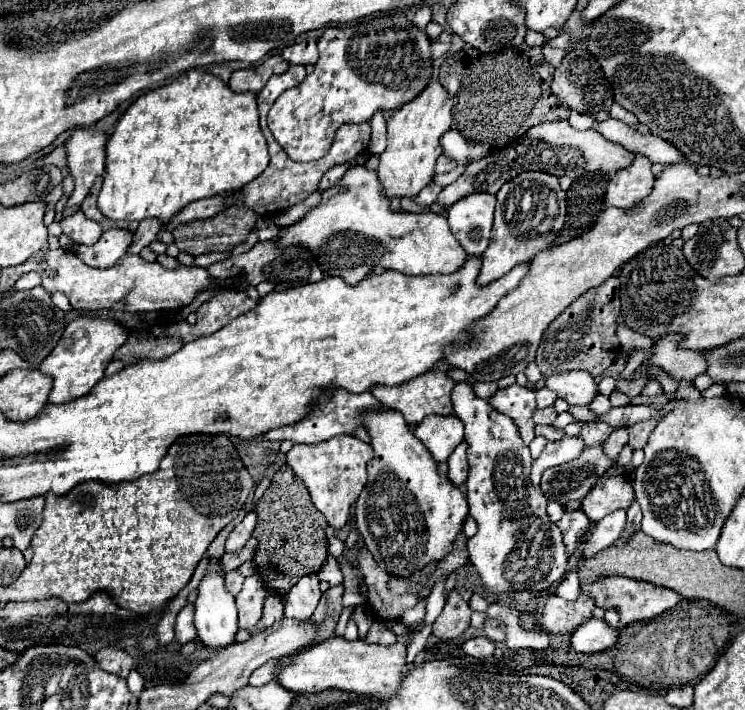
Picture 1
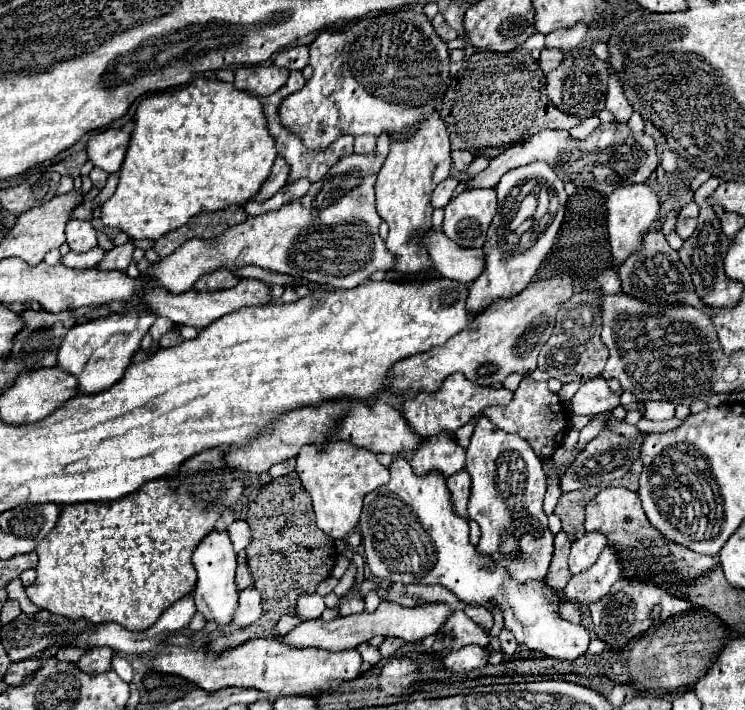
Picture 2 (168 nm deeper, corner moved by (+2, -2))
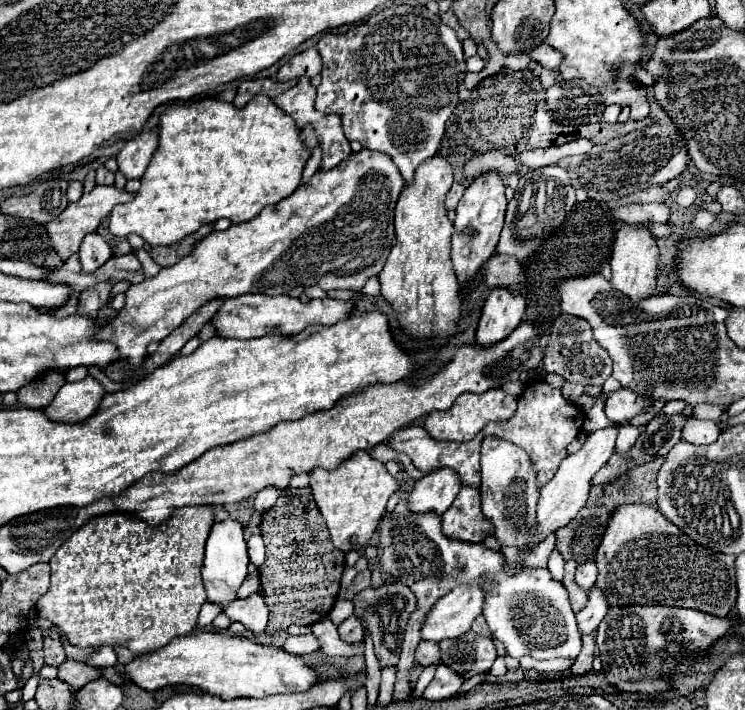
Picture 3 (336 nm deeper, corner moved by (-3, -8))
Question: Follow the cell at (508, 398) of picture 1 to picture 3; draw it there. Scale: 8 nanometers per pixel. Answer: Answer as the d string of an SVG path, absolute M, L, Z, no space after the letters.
M489 388L483 394L461 394L455 404L447 412L431 412L425 420L425 430L435 440L451 440L451 442L469 442L475 438L489 422L495 420L507 420L517 410L517 398L511 394L505 394L501 388Z

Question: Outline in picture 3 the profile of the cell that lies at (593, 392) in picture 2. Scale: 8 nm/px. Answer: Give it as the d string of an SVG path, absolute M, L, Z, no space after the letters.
M621 388L607 398L605 414L609 420L613 420L617 424L625 424L625 422L633 420L635 416L643 414L649 406L653 406L651 398L639 396L629 388Z

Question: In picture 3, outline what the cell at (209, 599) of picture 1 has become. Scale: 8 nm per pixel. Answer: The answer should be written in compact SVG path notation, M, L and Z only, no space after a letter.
M227 518L223 522L215 522L211 528L211 534L207 538L207 548L205 548L205 562L203 562L203 584L207 590L207 598L215 604L227 606L233 600L237 600L237 590L241 582L247 576L247 544L243 538L243 526L235 518Z

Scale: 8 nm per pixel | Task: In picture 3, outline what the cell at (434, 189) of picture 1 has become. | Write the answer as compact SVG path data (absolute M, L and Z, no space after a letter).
M455 182L455 184L451 186L451 190L449 190L449 194L447 194L447 200L445 200L447 210L455 210L455 208L457 208L463 192L465 192L465 186L463 186L461 182Z

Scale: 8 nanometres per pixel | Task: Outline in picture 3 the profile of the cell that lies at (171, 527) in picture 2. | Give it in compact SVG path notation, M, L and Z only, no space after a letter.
M185 506L185 508L177 508L173 512L173 516L167 522L163 522L161 526L157 526L157 528L151 528L143 520L131 518L127 514L109 514L109 516L97 516L93 520L89 520L85 526L81 526L55 552L53 560L49 562L51 564L51 586L49 586L49 592L37 602L39 616L51 620L61 630L61 634L73 646L79 646L79 648L87 648L87 646L115 646L115 644L119 644L119 646L129 648L135 654L145 654L145 652L163 648L175 636L187 636L189 632L193 632L193 628L197 624L197 614L199 614L201 606L207 602L207 594L205 594L203 580L201 580L201 566L203 566L205 540L209 536L209 530L211 530L213 522L215 522L215 516L213 516L213 508L211 506Z

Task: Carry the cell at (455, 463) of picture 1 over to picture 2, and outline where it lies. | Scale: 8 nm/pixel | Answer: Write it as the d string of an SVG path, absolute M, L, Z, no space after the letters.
M460 470L460 472L452 474L446 484L448 484L448 490L452 492L456 512L462 514L462 516L468 514L466 512L466 504L468 504L468 498L470 498L470 476L468 476L468 472Z

